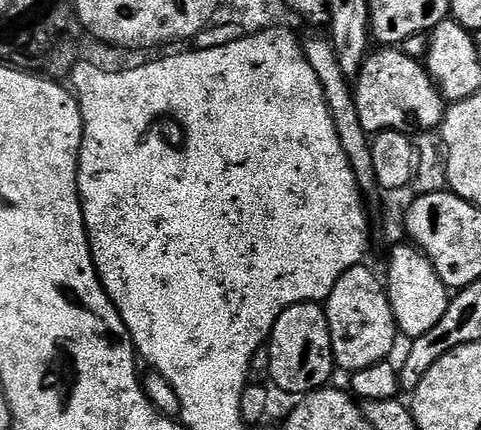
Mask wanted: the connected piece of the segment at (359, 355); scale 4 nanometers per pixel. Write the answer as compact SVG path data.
M367 263L354 266L338 278L326 301L332 359L335 367L345 374L366 370L366 366L383 364L389 359L392 347L398 341L396 319L390 306L385 281L368 269Z

